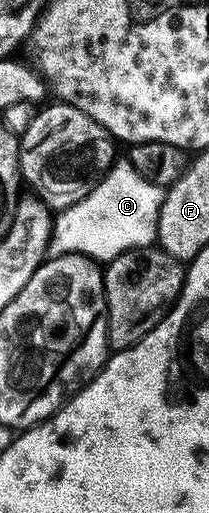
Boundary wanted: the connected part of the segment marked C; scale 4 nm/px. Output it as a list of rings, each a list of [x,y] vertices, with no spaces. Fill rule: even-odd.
[[[117,161],[87,196],[55,215],[49,251],[53,255],[84,254],[107,264],[127,250],[151,247],[158,238],[156,221],[163,202],[161,187],[144,178],[130,161]]]

